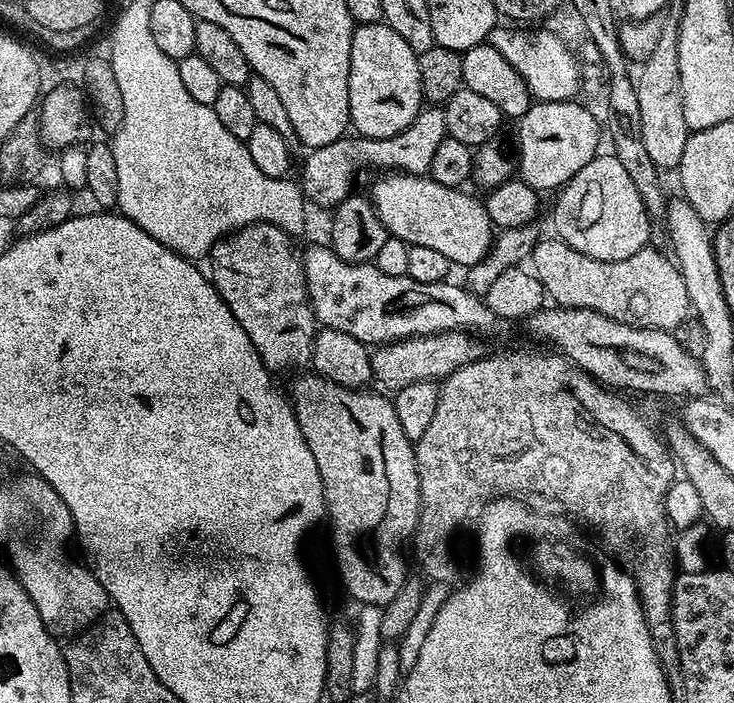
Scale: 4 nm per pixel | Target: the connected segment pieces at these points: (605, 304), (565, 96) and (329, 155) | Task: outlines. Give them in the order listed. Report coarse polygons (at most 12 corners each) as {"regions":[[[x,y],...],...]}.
{"regions":[[[541,238],[530,268],[553,305],[672,332],[692,303],[655,246],[599,260]],[[492,28],[488,42],[535,99],[573,99],[581,65],[548,30]],[[444,109],[402,134],[311,149],[298,176],[313,205],[353,195],[363,168],[423,176],[442,146]]]}

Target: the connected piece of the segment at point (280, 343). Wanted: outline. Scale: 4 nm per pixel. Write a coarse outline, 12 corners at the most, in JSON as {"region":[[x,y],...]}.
{"region":[[278,226],[210,253],[213,286],[273,374],[309,363],[318,321]]}

